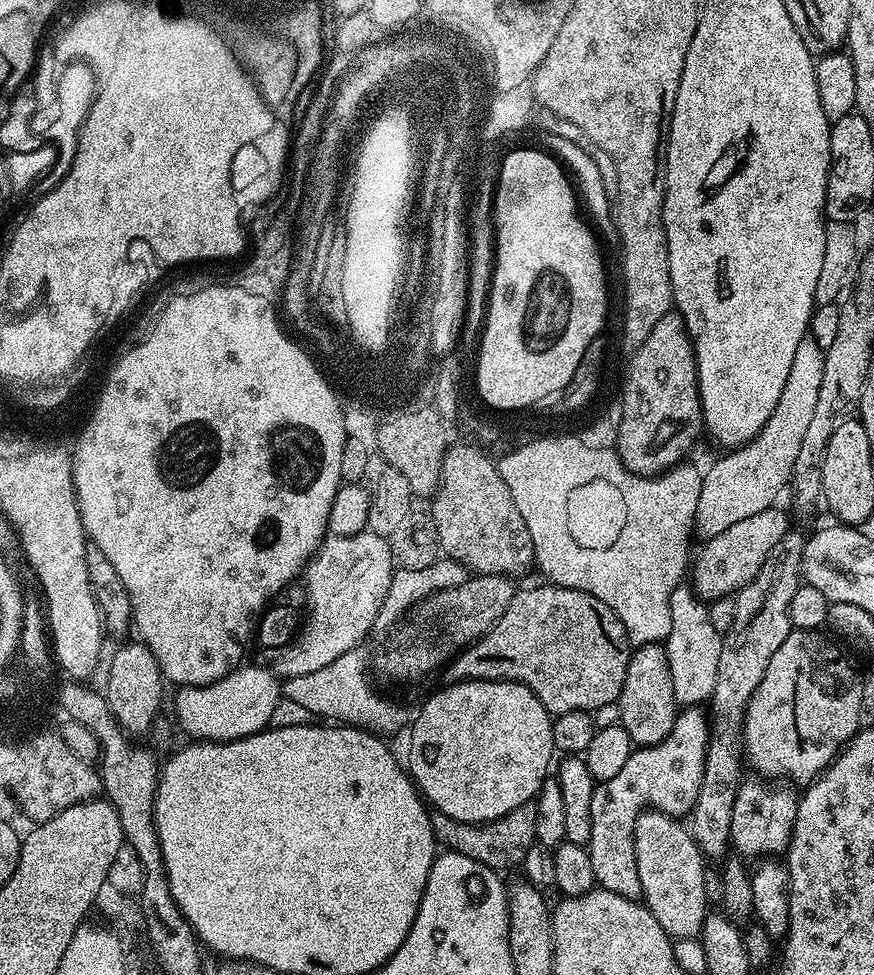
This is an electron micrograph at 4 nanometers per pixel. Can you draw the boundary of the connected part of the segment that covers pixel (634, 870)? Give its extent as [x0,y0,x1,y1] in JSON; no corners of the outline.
[586,706,710,900]

